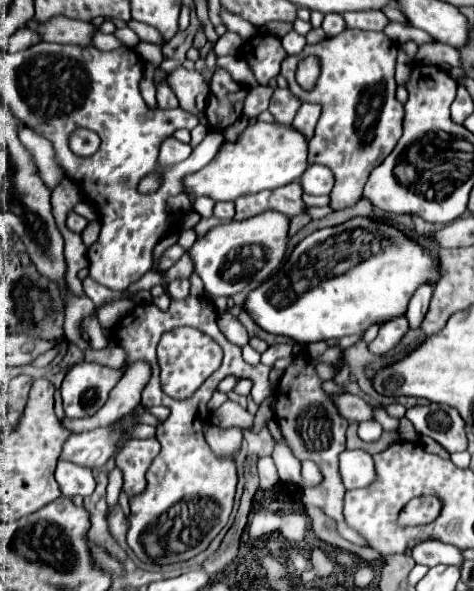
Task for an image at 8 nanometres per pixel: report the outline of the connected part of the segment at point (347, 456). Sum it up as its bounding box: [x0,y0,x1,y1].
[339,449,375,489]

